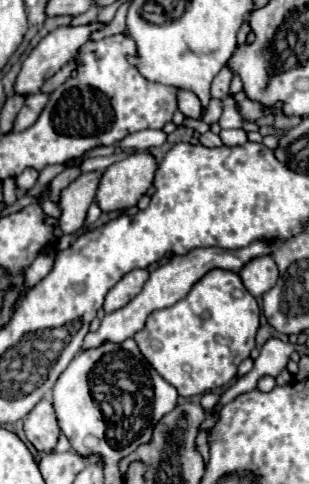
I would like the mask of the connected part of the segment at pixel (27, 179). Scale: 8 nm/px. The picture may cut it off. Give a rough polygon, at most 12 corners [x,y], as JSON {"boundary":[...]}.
{"boundary":[[26,168],[16,176],[16,194],[22,198],[36,184],[38,172]]}

